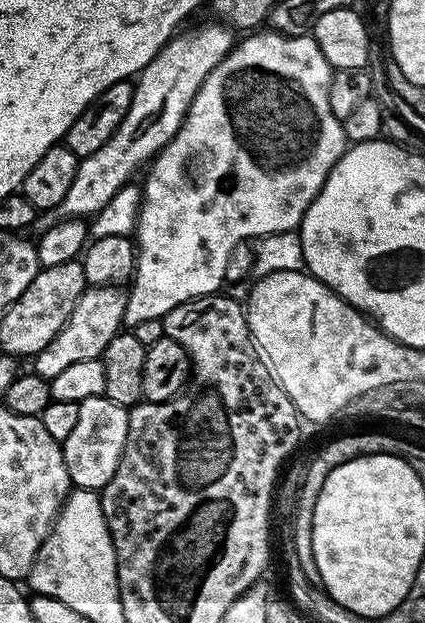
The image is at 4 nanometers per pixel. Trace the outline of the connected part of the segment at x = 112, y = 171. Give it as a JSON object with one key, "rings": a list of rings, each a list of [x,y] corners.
{"rings":[[[223,24],[215,25],[200,26],[197,30],[190,31],[189,34],[177,33],[161,48],[156,58],[150,60],[150,64],[146,64],[146,68],[140,71],[135,79],[136,91],[134,100],[130,100],[130,112],[126,112],[126,120],[118,124],[118,132],[114,132],[114,136],[110,136],[110,140],[106,140],[106,144],[102,144],[98,152],[80,159],[78,172],[74,176],[74,184],[70,184],[70,192],[66,192],[66,200],[62,200],[62,204],[58,204],[55,210],[46,210],[39,215],[38,222],[41,227],[53,226],[58,219],[91,219],[105,208],[106,204],[109,204],[120,189],[133,181],[132,173],[140,165],[143,167],[151,163],[152,159],[164,149],[165,144],[179,132],[181,126],[184,125],[184,117],[188,115],[188,109],[192,106],[192,99],[202,88],[206,76],[233,48],[233,31]]]}

